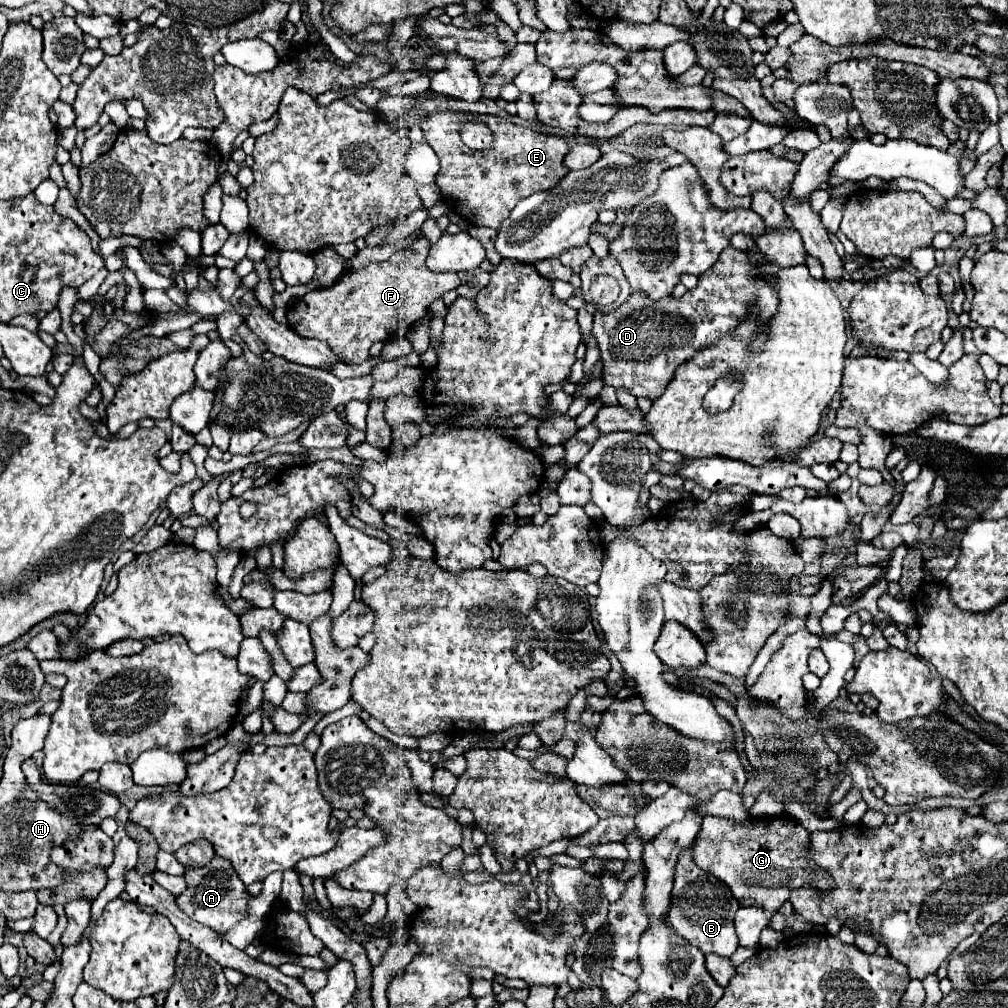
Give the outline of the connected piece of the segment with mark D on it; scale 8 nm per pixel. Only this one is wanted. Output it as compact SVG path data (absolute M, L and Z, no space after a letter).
M769 229L761 235L757 251L763 255L763 265L753 265L745 251L727 245L715 267L699 277L697 289L687 291L680 298L667 296L651 301L643 293L633 293L613 313L597 311L593 335L603 361L603 385L615 389L625 387L637 399L647 397L655 401L667 389L677 365L689 361L699 349L715 345L753 313L757 315L759 325L769 323L777 311L779 293L765 281L765 277L783 267L803 265L805 247L795 229Z

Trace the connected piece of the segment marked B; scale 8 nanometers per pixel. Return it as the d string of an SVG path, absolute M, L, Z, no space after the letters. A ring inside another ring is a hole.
M693 847L685 849L677 861L675 875L673 875L673 893L671 893L671 907L667 913L667 923L673 927L673 931L701 949L701 953L709 955L715 953L719 957L731 957L737 943L737 933L733 927L733 917L739 909L737 899L731 895L725 883L717 881L713 875L699 869L691 859Z

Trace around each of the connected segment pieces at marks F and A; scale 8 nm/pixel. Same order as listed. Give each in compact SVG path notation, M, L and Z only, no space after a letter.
M421 237L403 255L369 263L361 271L343 273L333 287L315 289L301 297L287 311L287 325L301 337L327 341L333 353L349 363L363 363L369 359L369 347L375 341L387 341L399 327L411 327L435 299L459 287L457 273L431 273L427 269L427 253L429 241Z
M213 857L209 865L185 871L185 879L187 879L187 891L181 893L175 901L177 907L185 911L189 917L193 917L197 923L217 929L217 933L225 933L247 915L245 907L249 893L245 891L245 885L237 879L237 873L229 865L229 861L221 857Z

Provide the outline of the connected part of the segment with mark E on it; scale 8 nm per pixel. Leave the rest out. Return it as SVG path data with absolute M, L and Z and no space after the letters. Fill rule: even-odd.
M443 111L425 117L421 129L439 157L441 169L437 173L437 187L449 209L463 215L471 225L499 229L517 201L537 191L551 189L569 173L563 163L569 147L563 137L537 133L507 117L491 117L491 123L495 125L495 149L473 151L463 145L459 131L465 121L475 119L477 115Z

